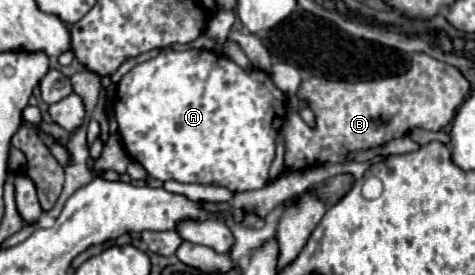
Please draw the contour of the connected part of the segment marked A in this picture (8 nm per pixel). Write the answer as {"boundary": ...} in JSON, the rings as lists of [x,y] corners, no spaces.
{"boundary":[[[184,49],[184,51],[160,51],[156,57],[134,65],[120,81],[116,87],[116,97],[114,97],[114,117],[118,121],[118,133],[120,139],[130,155],[132,161],[138,161],[150,177],[160,179],[160,181],[180,181],[180,183],[200,183],[200,185],[220,185],[226,187],[230,191],[250,191],[250,189],[262,189],[266,187],[268,181],[268,171],[270,165],[274,161],[276,155],[276,135],[278,129],[284,123],[284,115],[286,115],[286,95],[274,85],[272,77],[262,71],[262,69],[252,69],[252,71],[244,71],[240,65],[236,65],[232,59],[228,59],[226,55],[214,53],[214,51],[206,51],[206,49]]]}

